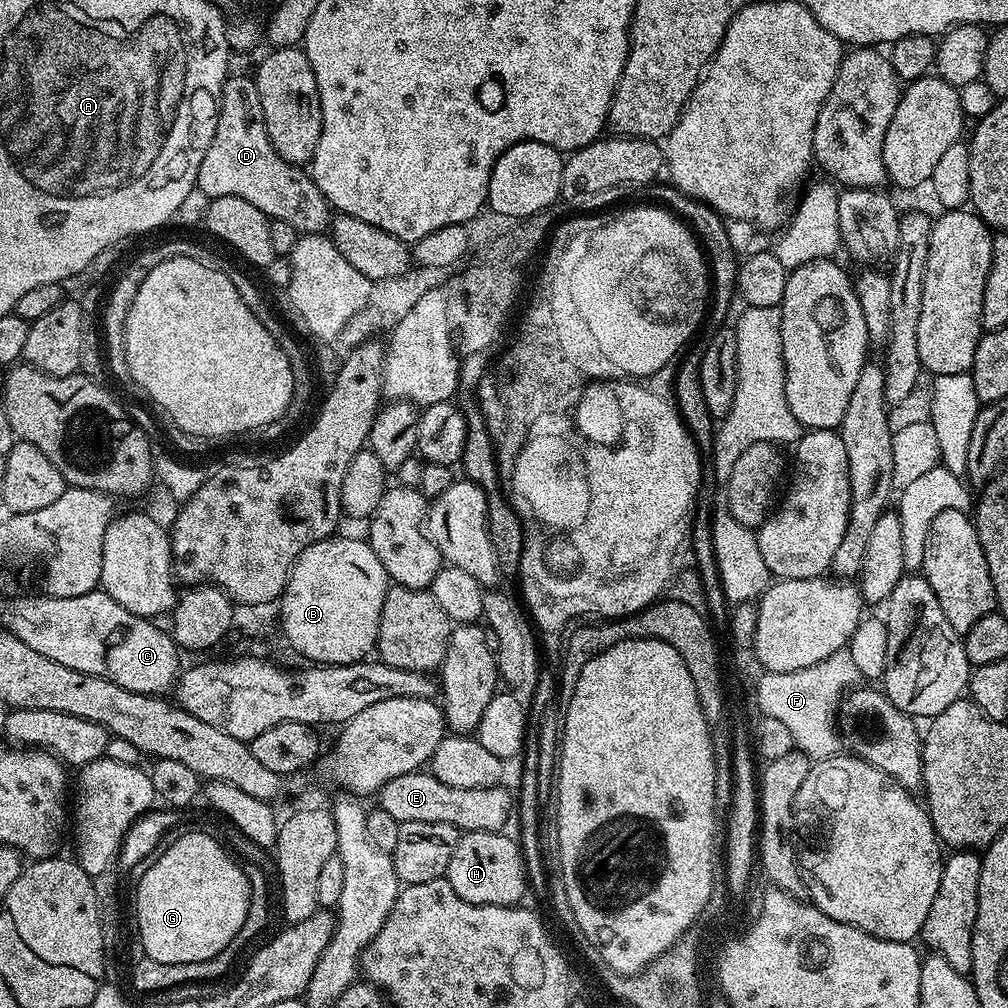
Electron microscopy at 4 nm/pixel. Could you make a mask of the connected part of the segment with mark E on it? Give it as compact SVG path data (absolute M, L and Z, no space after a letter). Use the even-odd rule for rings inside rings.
M421 770L392 778L378 793L379 807L401 824L406 822L446 822L466 832L498 832L505 826L508 815L514 812L514 796L504 789L471 788L462 790L458 786L446 786L438 782L431 771Z

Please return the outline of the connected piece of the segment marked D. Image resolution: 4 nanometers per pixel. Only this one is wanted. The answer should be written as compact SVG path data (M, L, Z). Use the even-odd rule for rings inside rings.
M229 75L224 81L224 88L218 93L218 103L218 126L214 130L214 138L210 138L206 158L202 158L202 166L198 166L196 187L200 188L209 200L243 198L244 201L250 202L250 206L258 206L258 210L262 210L262 214L267 216L269 221L290 222L290 226L294 226L301 234L327 233L334 216L333 209L322 190L318 190L318 186L312 181L311 175L303 167L286 162L280 157L278 150L274 150L266 134L266 122L262 118L262 98L256 89L255 79L251 75Z

